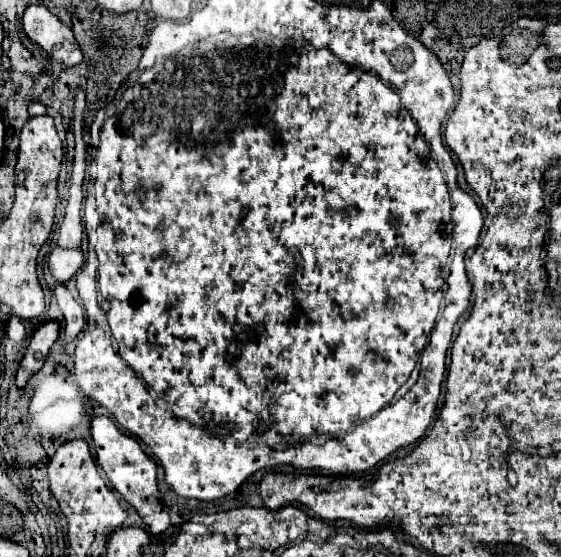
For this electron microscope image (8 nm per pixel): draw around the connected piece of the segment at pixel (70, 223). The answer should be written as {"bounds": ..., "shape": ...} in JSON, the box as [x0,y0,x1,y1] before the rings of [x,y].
{"bounds":[58,90,86,248],"shape":[[[78,90],[76,94],[76,116],[74,116],[74,134],[76,134],[76,154],[74,154],[74,168],[72,168],[72,184],[70,184],[70,198],[66,206],[66,216],[58,232],[58,244],[62,248],[80,248],[82,242],[82,184],[84,184],[84,156],[86,148],[82,142],[82,112],[86,100],[84,92]]]}

